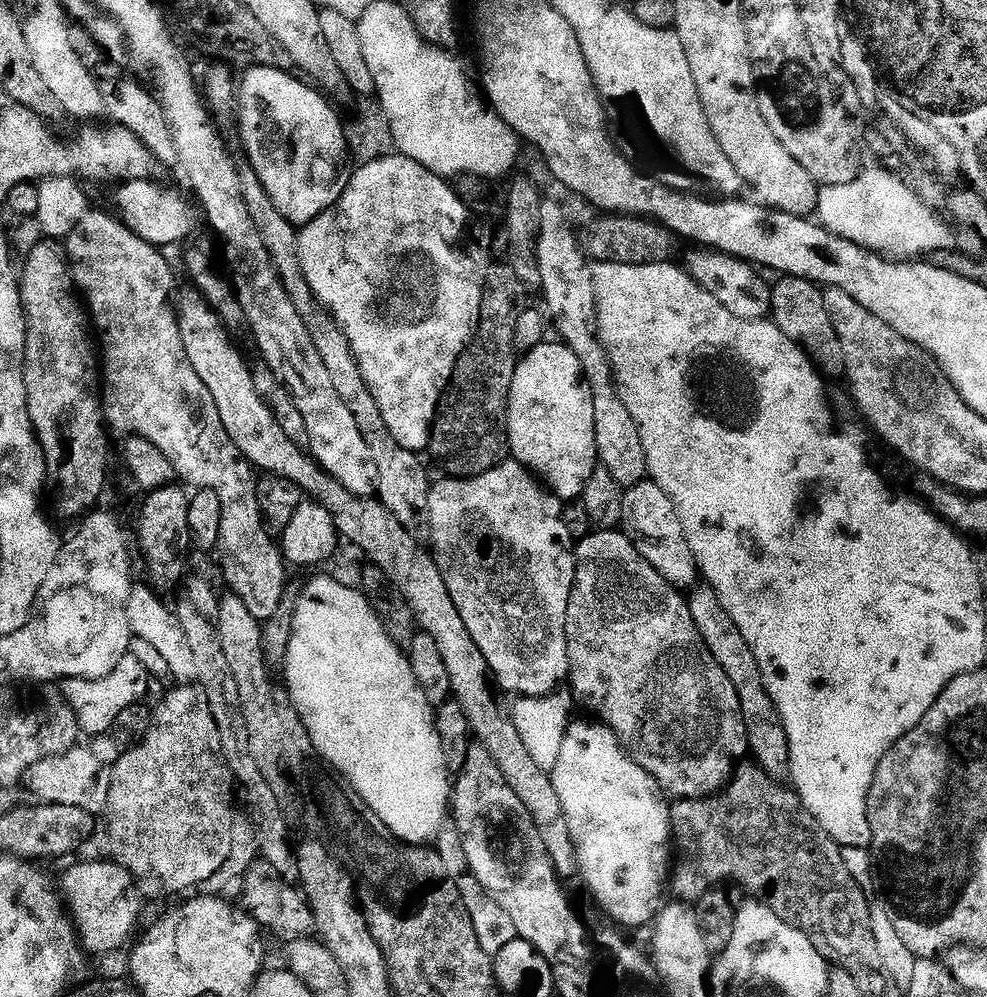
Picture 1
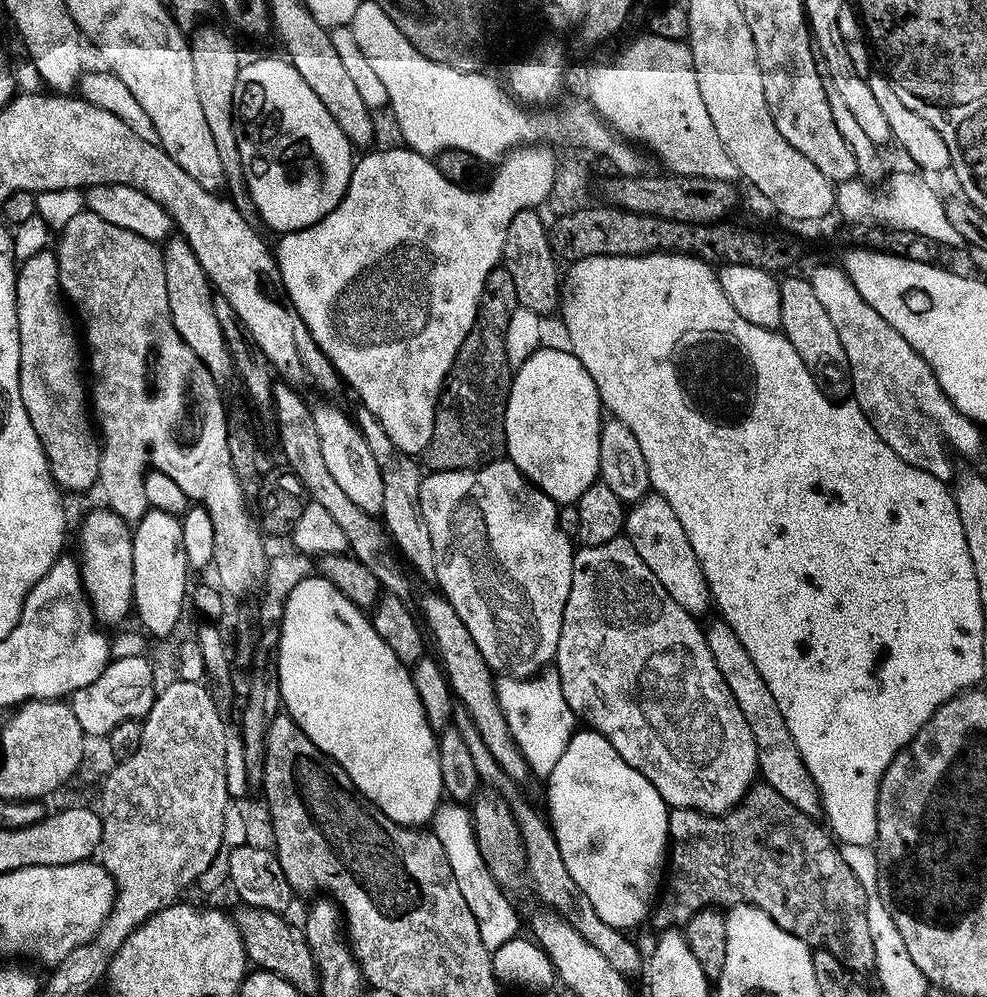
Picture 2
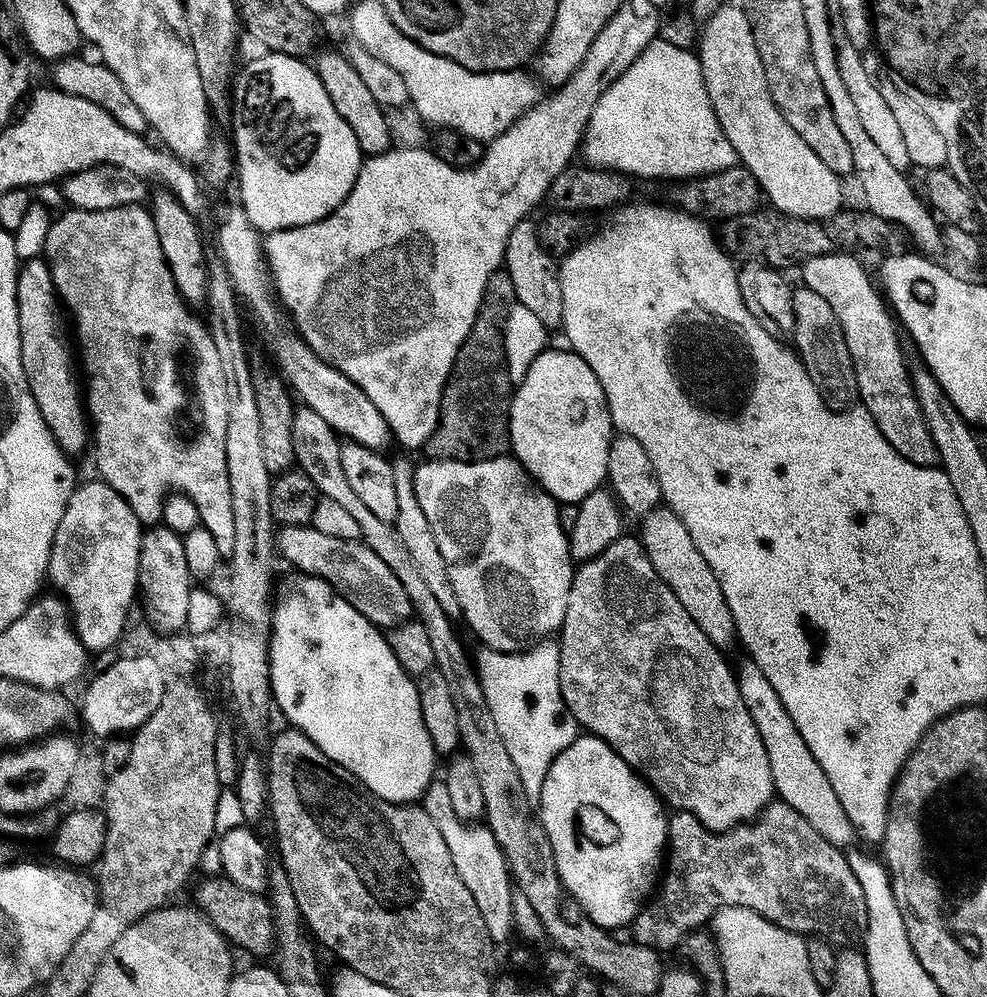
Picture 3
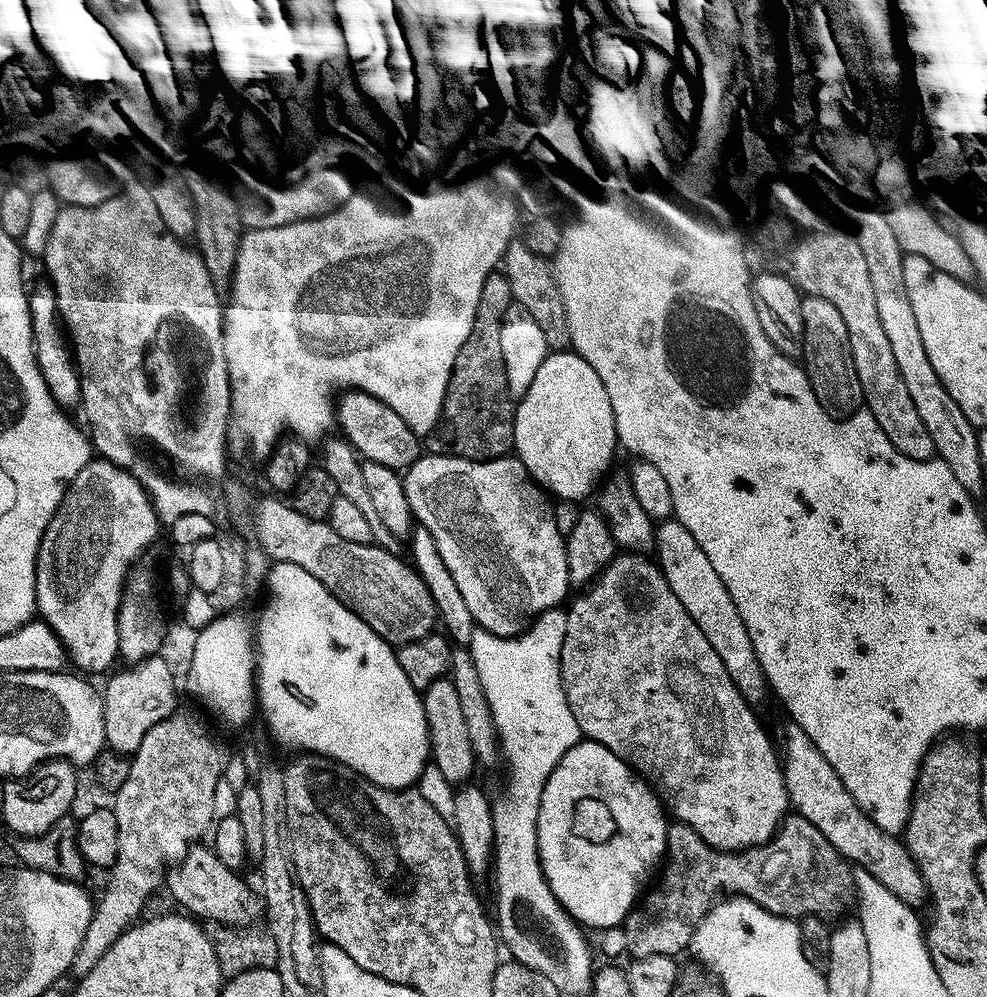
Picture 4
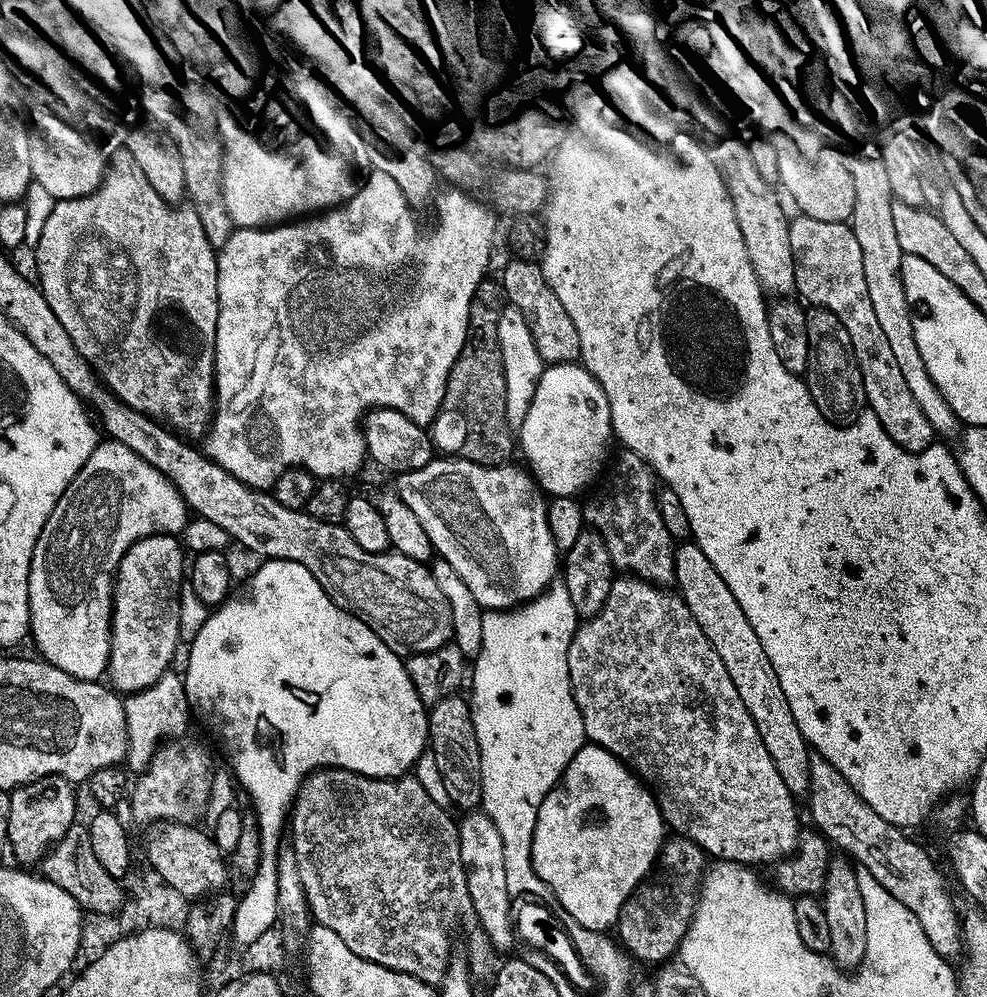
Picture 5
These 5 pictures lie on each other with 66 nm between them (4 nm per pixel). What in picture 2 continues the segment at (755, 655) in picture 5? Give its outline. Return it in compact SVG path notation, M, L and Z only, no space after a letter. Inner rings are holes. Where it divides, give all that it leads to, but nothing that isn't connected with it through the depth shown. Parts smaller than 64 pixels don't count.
M649 494L644 499L633 503L627 509L624 518L623 535L634 546L636 553L650 566L650 571L666 590L670 590L670 598L678 602L693 616L703 617L708 604L713 603L712 591L708 588L708 579L704 577L702 566L694 554L694 546L690 546L690 538L686 538L686 530L682 530L682 522L678 522L678 514L670 510L670 502L666 498Z

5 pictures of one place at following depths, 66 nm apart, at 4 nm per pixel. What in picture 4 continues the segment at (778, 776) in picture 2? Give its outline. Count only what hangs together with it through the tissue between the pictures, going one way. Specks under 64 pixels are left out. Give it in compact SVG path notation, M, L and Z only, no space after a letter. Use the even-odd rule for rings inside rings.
M785 724L782 771L789 805L802 818L806 818L806 822L814 822L814 826L818 826L818 830L826 834L826 842L830 842L830 846L834 846L838 854L842 854L853 865L868 870L904 904L919 906L923 900L925 903L928 886L903 839L879 828L871 816L860 809L858 802L854 802L850 790L842 786L842 778L838 778L834 766L826 762L826 758L817 750L814 742L810 742L807 734L796 724Z

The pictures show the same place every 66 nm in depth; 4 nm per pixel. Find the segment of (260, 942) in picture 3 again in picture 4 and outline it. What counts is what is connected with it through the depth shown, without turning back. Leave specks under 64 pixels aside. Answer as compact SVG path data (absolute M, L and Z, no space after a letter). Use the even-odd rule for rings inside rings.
M193 846L179 861L180 868L172 866L166 872L166 892L181 904L183 911L201 921L210 920L213 925L228 925L237 930L247 929L256 919L264 916L264 902L259 891L248 889L241 873L213 852L211 847ZM201 916L201 917L200 917ZM204 919L204 920L203 920Z

